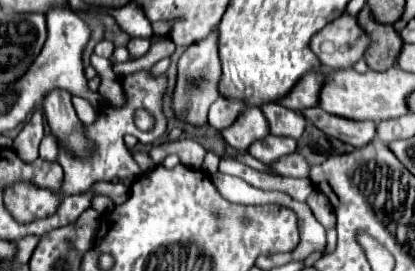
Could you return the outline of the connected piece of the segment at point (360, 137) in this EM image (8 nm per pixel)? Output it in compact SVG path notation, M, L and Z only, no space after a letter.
M320 107L304 109L302 115L322 131L328 131L328 135L336 135L336 139L356 149L366 147L376 137L376 125L372 121L350 121L338 115L330 115Z

